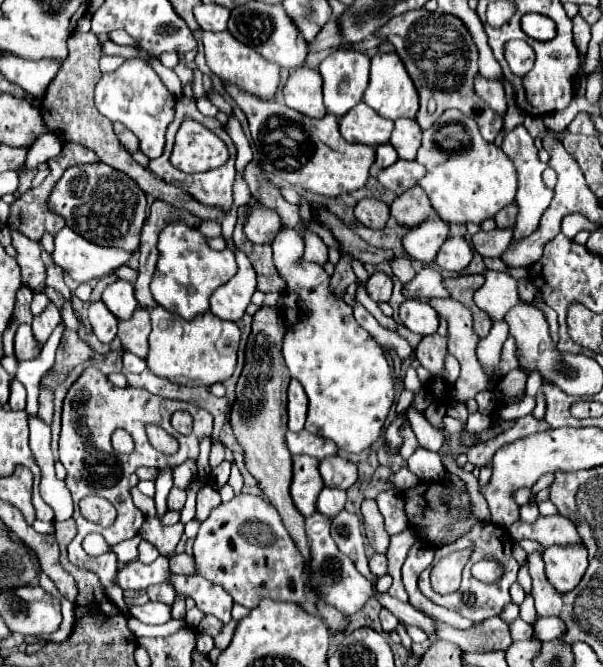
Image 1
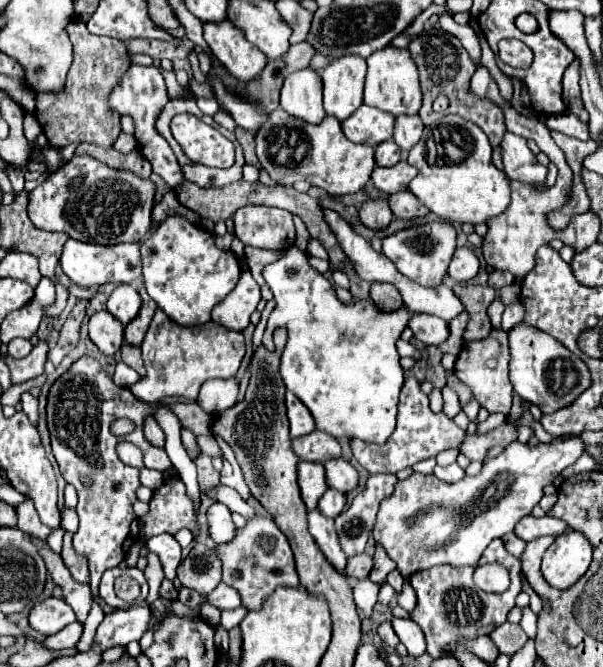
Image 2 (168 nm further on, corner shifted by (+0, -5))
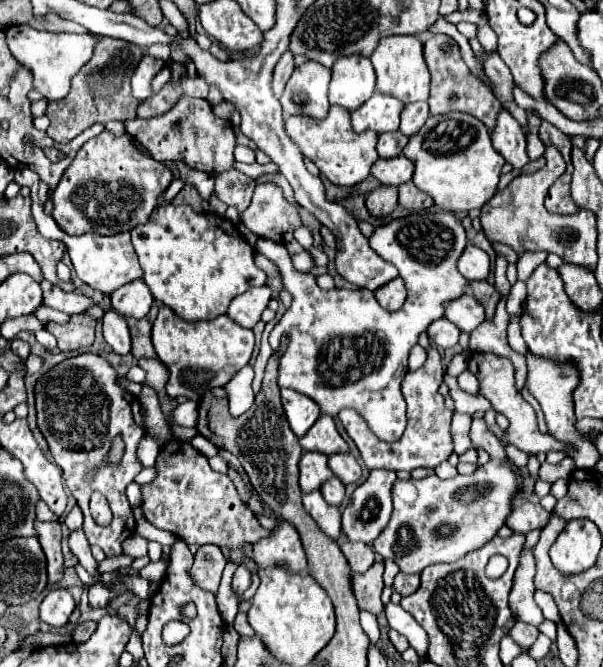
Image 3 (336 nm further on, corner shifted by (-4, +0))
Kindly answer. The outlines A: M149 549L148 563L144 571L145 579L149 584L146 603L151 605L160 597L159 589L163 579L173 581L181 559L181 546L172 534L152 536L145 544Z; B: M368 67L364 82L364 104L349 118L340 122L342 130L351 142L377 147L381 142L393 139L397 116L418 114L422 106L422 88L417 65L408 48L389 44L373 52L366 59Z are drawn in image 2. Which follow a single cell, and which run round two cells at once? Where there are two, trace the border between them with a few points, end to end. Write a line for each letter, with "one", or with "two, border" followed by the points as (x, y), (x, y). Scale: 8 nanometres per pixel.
A: two, border (149, 553), (152, 552), (156, 555), (165, 577)
B: two, border (364, 103), (383, 109), (395, 117)

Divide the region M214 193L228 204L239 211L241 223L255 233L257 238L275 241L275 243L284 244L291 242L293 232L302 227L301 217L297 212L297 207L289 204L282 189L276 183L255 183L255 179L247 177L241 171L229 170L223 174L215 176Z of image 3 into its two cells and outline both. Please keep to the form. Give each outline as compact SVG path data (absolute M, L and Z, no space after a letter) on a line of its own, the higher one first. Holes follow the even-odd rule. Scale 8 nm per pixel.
M229 170L215 176L214 193L228 206L233 205L242 220L242 213L251 203L255 186L255 179L247 177L241 171Z
M276 183L255 186L253 198L242 213L241 223L257 238L284 244L291 242L293 232L302 227L297 207L289 204Z

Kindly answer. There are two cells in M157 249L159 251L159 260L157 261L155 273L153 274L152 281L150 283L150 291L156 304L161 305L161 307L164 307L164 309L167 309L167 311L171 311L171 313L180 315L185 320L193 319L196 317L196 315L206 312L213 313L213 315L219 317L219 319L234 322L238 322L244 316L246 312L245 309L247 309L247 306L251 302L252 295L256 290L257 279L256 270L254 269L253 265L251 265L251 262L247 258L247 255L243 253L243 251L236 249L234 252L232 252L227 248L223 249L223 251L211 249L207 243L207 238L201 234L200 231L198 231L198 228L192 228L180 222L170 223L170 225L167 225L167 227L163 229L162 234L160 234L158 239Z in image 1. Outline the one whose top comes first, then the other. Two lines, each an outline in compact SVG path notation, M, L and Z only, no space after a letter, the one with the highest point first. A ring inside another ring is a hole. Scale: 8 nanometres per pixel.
M180 222L170 223L158 239L159 260L150 283L154 302L167 311L190 320L196 315L210 312L212 293L237 273L237 262L230 249L211 249L207 238L198 231Z
M236 249L237 273L210 297L210 312L219 319L238 322L245 314L257 286L256 270L247 255Z

